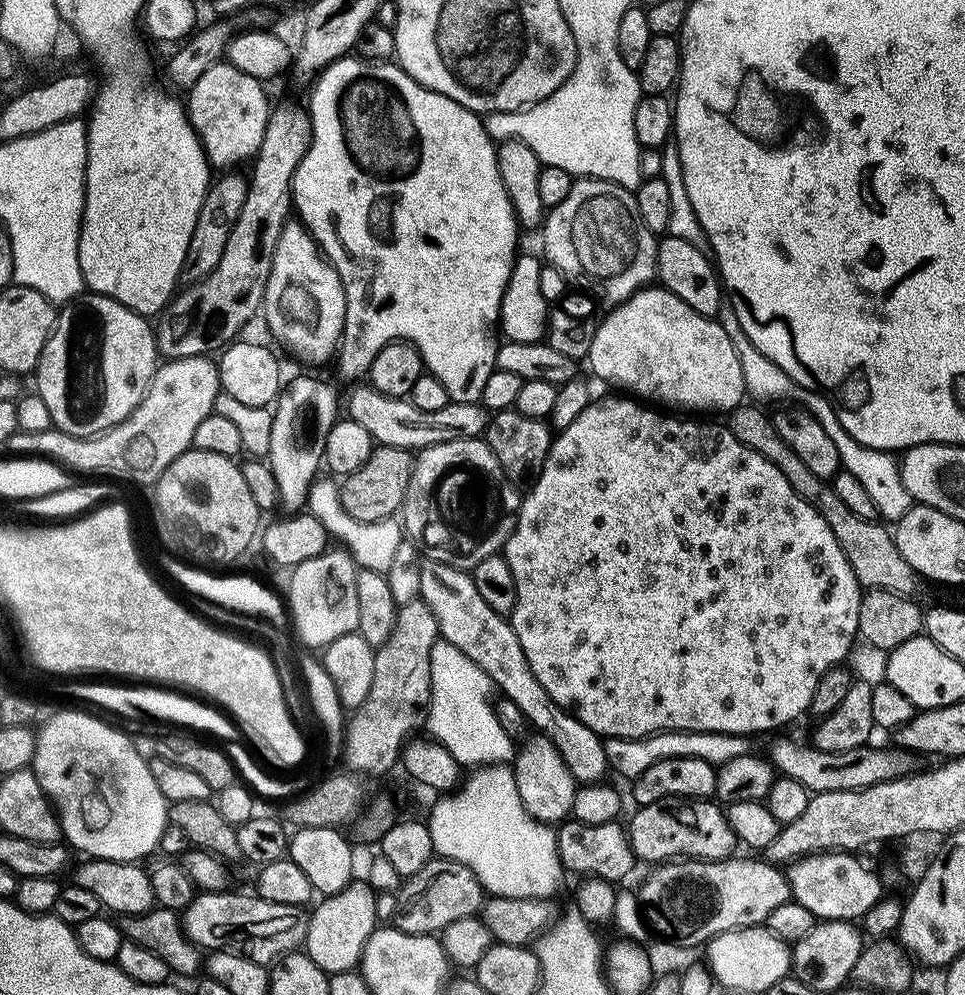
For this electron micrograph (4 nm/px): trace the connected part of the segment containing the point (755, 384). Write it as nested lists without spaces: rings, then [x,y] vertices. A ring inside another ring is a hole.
[[[726,306],[720,311],[718,322],[724,327],[726,334],[730,334],[730,342],[734,342],[734,350],[738,350],[748,392],[756,395],[760,400],[788,400],[784,402],[795,402],[807,408],[810,414],[814,414],[814,418],[818,418],[818,422],[822,422],[822,426],[826,426],[826,434],[830,434],[830,438],[838,445],[838,454],[842,454],[843,471],[854,474],[854,478],[862,482],[862,487],[870,493],[870,498],[874,498],[874,506],[878,506],[881,517],[885,521],[892,520],[891,522],[899,522],[902,518],[906,518],[906,514],[914,506],[914,501],[910,490],[906,490],[906,482],[902,482],[901,461],[893,453],[870,450],[854,438],[850,438],[842,422],[838,422],[836,411],[830,401],[823,395],[801,388],[777,364],[770,362],[770,358],[766,358],[766,354],[762,354],[762,350],[758,350],[754,342],[750,342],[750,338],[746,338],[738,322],[738,314],[731,306]]]

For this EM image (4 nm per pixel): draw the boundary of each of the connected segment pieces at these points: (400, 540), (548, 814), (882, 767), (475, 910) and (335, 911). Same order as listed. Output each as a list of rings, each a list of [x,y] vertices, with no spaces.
[[[327,479],[312,485],[306,505],[307,511],[314,518],[318,518],[318,522],[322,522],[322,526],[326,526],[329,537],[345,543],[343,545],[356,561],[357,569],[374,570],[386,574],[390,570],[390,565],[394,563],[395,556],[398,555],[398,546],[406,543],[406,536],[400,529],[399,519],[393,518],[382,522],[357,522],[354,518],[350,518],[350,514],[346,514],[346,510],[342,506],[340,484],[335,479]]]
[[[541,734],[533,735],[519,749],[514,761],[514,771],[518,794],[522,794],[522,804],[539,824],[560,826],[572,816],[578,785],[574,774],[570,774],[570,766],[566,766],[562,754],[558,754],[554,742]]]
[[[776,740],[772,744],[772,749],[766,752],[767,759],[771,760],[780,776],[788,776],[794,782],[802,782],[809,792],[813,794],[836,794],[838,791],[866,791],[870,787],[876,787],[882,783],[890,783],[892,780],[902,779],[910,776],[914,772],[912,767],[913,757],[907,752],[891,750],[883,752],[877,746],[859,748],[858,750],[846,750],[846,754],[826,754],[818,750],[815,746],[807,743],[799,744],[796,740]]]
[[[432,859],[424,870],[403,881],[398,893],[398,914],[394,926],[402,934],[439,937],[454,922],[480,916],[486,903],[486,893],[479,878],[466,866],[453,860]]]
[[[353,882],[348,888],[333,896],[321,899],[315,905],[308,922],[306,951],[310,959],[318,962],[322,970],[332,976],[359,969],[364,959],[364,947],[378,927],[376,918],[377,893],[364,882]]]

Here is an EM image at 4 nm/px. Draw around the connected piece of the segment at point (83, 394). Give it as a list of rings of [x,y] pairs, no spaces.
[[[95,294],[81,295],[79,300],[73,300],[59,313],[56,321],[56,329],[52,332],[48,344],[44,347],[44,353],[40,359],[40,364],[36,367],[34,379],[38,387],[38,395],[42,398],[42,402],[46,402],[47,408],[50,409],[50,418],[53,425],[57,429],[61,428],[68,436],[76,436],[75,438],[87,438],[89,436],[100,436],[103,432],[109,432],[110,429],[116,428],[126,418],[130,418],[130,414],[134,414],[134,410],[144,400],[144,395],[148,392],[152,379],[156,377],[158,367],[158,353],[156,350],[156,334],[151,324],[145,317],[140,316],[134,310],[130,310],[126,306],[122,306],[118,301],[111,300],[108,296],[97,296]]]

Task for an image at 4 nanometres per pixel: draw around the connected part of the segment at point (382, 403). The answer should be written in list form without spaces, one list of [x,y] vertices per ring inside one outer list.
[[[356,386],[352,397],[346,400],[346,412],[358,426],[366,426],[373,441],[386,448],[401,448],[403,452],[419,453],[426,448],[442,446],[446,442],[462,442],[463,440],[481,439],[488,431],[489,413],[480,404],[453,404],[446,410],[437,410],[426,414],[426,410],[418,410],[411,399],[391,400],[377,388]]]

